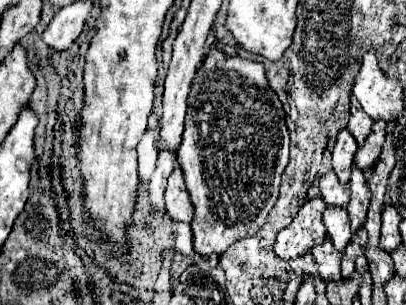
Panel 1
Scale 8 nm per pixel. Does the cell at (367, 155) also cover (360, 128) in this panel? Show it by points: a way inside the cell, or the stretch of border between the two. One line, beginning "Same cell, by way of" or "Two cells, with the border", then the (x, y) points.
Two cells, with the border (359, 147), (362, 147), (364, 145), (366, 138), (370, 135), (372, 126), (375, 124), (375, 121)

